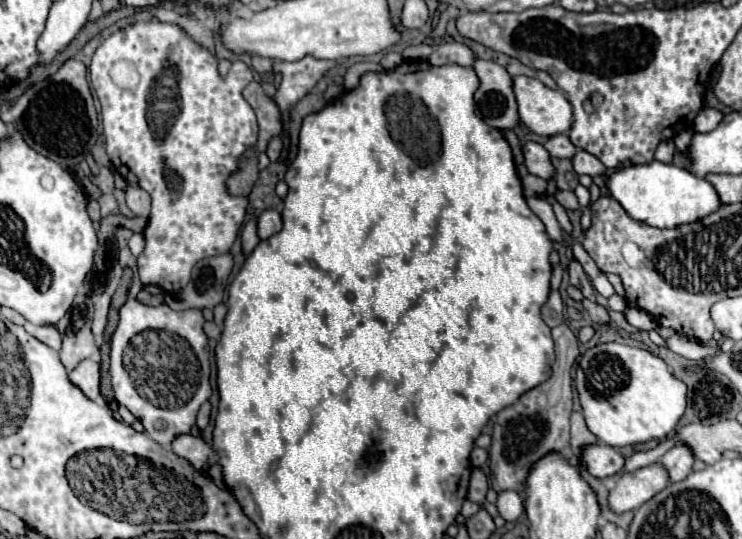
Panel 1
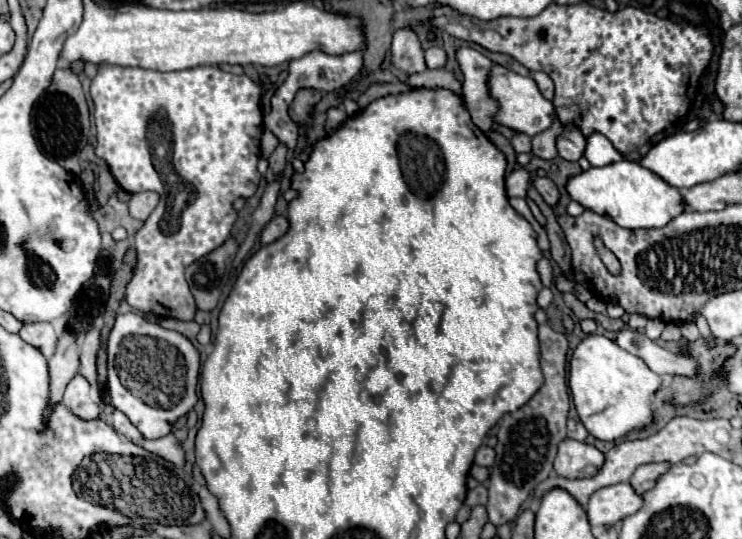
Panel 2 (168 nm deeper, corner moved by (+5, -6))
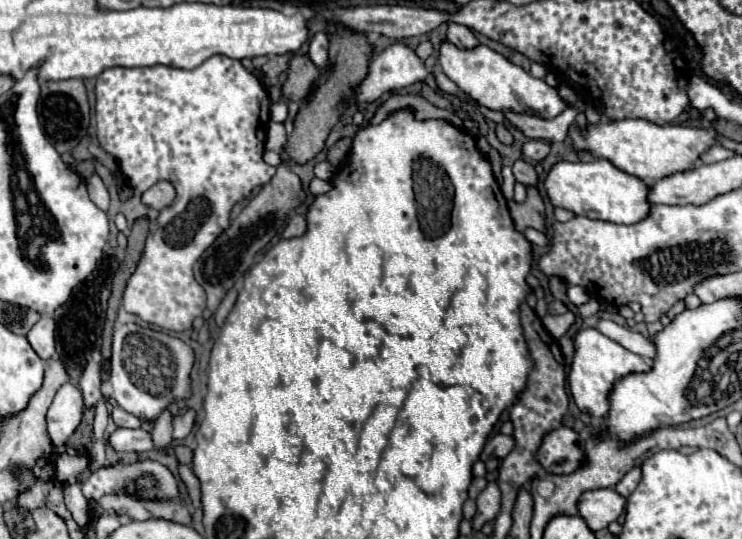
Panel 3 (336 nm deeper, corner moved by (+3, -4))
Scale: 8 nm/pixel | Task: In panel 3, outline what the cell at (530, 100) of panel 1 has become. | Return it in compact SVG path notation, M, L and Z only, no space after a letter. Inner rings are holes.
M445 40L439 46L439 64L447 78L451 78L465 94L469 94L473 100L491 110L525 110L543 118L555 118L557 114L569 108L569 104L559 96L557 88L547 86L545 80L533 78L521 66L509 62L505 56L485 44L479 44L471 50L461 50Z

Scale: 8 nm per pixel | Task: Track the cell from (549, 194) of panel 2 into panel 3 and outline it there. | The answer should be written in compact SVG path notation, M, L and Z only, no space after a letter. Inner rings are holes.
M515 160L515 164L513 164L513 176L515 176L517 182L521 182L525 186L533 186L537 182L537 174L535 174L533 166L523 162L523 160Z

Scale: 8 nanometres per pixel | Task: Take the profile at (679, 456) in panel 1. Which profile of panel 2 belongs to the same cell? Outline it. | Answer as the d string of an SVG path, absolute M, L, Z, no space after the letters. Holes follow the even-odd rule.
M667 462L639 466L629 482L631 482L631 486L633 486L639 494L649 492L649 488L653 488L653 484L657 484L657 480L659 480L665 472L669 472L669 468L671 468L671 464L667 464Z

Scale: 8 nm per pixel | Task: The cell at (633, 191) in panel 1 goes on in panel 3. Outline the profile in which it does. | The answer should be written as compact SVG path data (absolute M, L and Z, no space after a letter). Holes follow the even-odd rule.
M595 160L595 162L557 162L545 176L545 190L553 206L565 208L577 216L607 220L615 224L635 224L649 214L647 192L649 186L615 168L609 160Z

